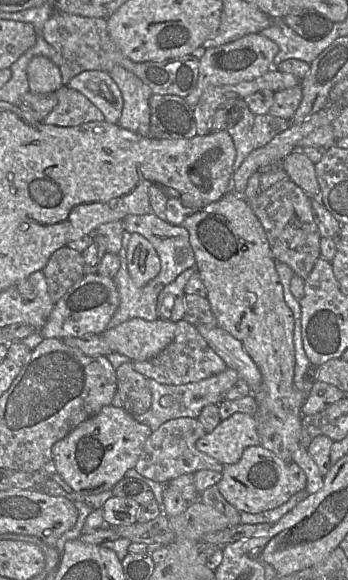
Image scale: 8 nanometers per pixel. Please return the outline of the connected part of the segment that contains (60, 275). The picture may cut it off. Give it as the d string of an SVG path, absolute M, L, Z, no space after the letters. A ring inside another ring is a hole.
M64 246L57 249L42 270L48 285L49 295L54 303L84 276L82 253Z

